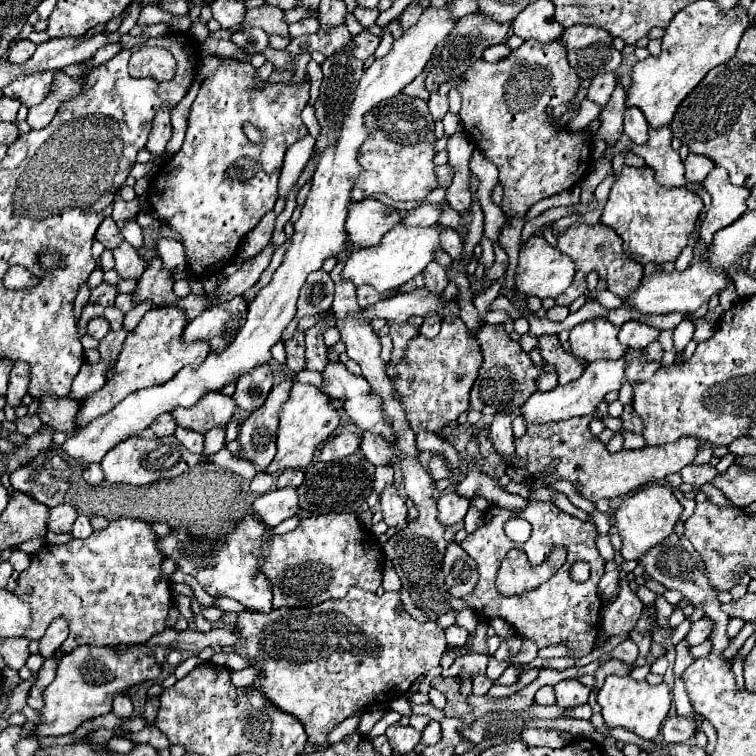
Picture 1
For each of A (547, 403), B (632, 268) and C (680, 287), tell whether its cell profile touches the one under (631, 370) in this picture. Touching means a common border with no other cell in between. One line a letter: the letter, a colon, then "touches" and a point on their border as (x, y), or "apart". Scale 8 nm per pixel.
A: touches (625, 365)
B: apart
C: apart

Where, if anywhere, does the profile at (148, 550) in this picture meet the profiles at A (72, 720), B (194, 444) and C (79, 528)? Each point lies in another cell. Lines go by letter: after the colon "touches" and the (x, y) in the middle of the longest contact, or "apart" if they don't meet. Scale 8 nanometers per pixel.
A: touches (88, 644)
B: apart
C: touches (84, 538)

